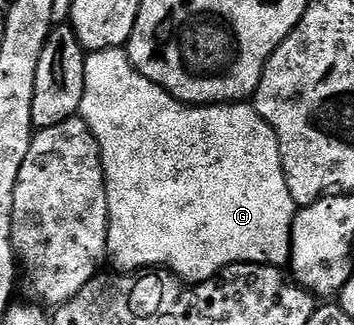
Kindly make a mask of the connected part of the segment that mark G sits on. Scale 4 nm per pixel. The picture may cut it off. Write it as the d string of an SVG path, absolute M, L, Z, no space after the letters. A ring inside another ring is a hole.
M127 65L126 70L118 70L115 74L106 74L102 78L102 106L83 105L80 116L88 124L92 136L96 136L100 156L102 157L102 167L106 177L106 195L108 196L108 216L110 217L110 227L108 228L108 262L115 271L118 272L142 272L147 268L165 268L169 273L177 276L183 283L193 284L196 282L207 282L209 278L215 278L221 270L227 266L235 266L237 262L255 262L261 266L285 267L290 261L290 241L292 240L292 228L296 207L292 200L292 192L288 192L288 184L284 180L284 168L280 160L280 144L276 140L276 132L260 115L254 110L253 105L246 102L220 102L209 106L191 106L187 103L176 100L169 94L163 86L156 85L152 80L145 78L135 66Z

